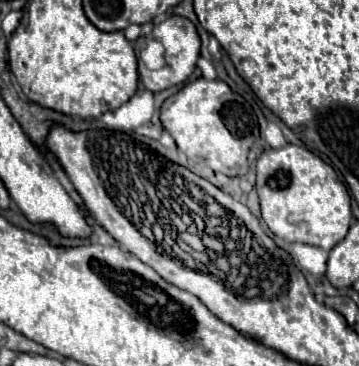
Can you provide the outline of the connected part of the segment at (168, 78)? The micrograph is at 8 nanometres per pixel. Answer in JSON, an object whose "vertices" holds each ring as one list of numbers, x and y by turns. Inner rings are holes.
{"vertices":[[168,16,164,22,160,24,154,24,152,32,148,36,144,36,146,40,158,40,162,42,162,46,166,48,164,52,164,58,166,58,166,66,160,68,160,70,140,70,140,78,144,82,144,86,150,90,150,92,160,92,160,90,166,90,170,86,176,86,180,82,184,82,196,68,196,60,200,56,200,36,198,36,198,30,196,26,184,18,184,16]]}

